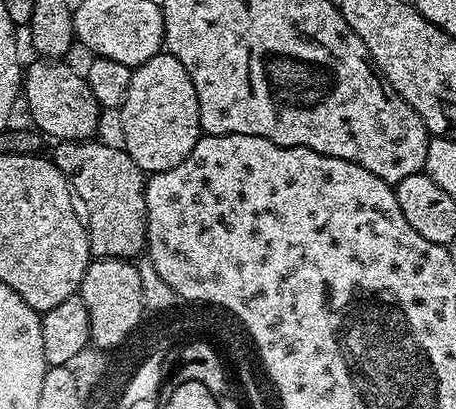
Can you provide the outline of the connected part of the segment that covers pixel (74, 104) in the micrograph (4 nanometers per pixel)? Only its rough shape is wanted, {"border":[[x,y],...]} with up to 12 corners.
{"border":[[34,60],[24,106],[47,139],[85,142],[100,107],[62,60]]}

